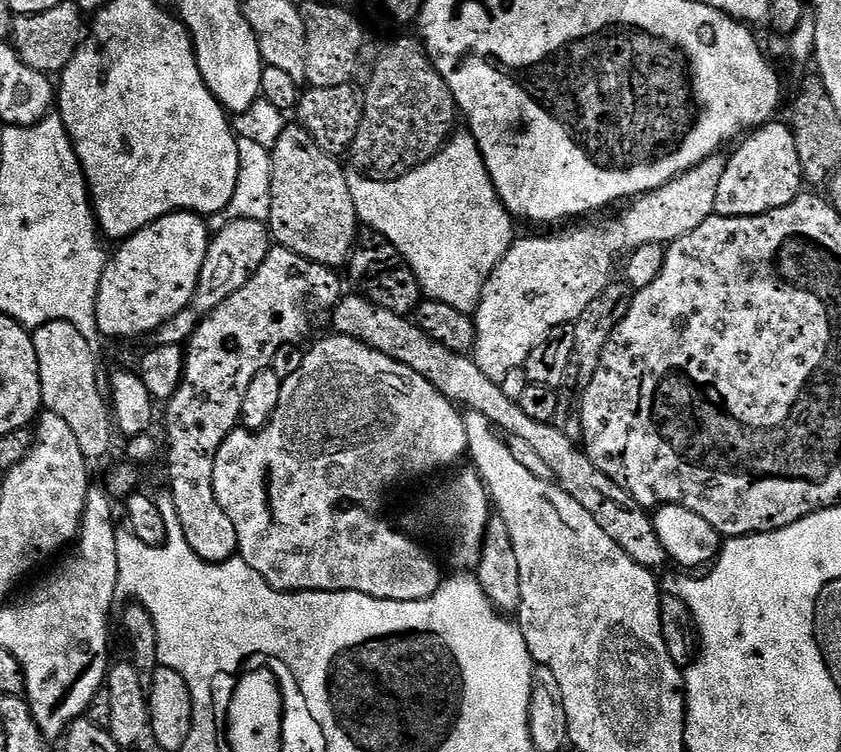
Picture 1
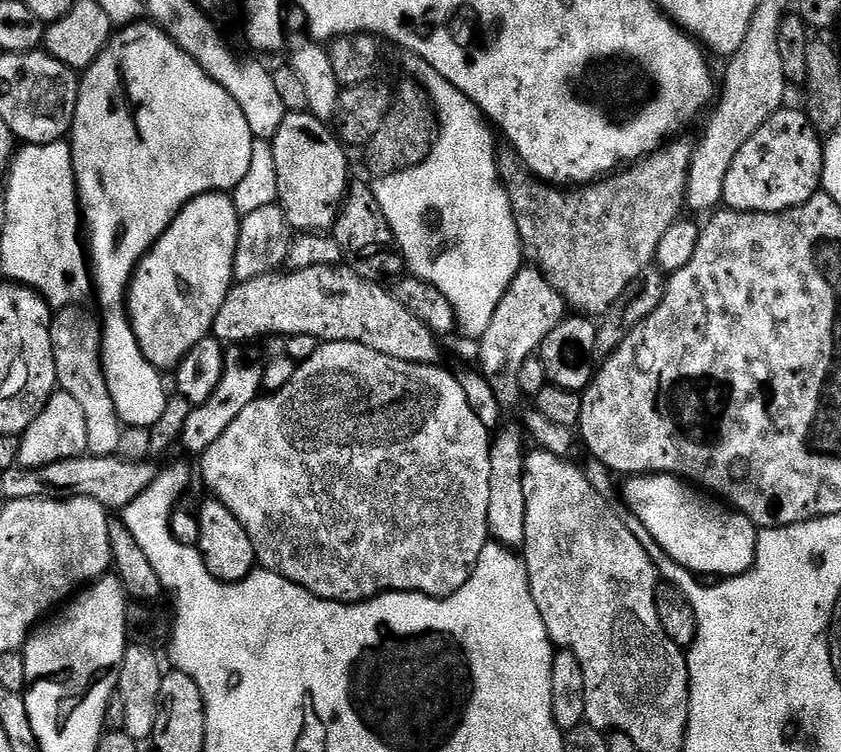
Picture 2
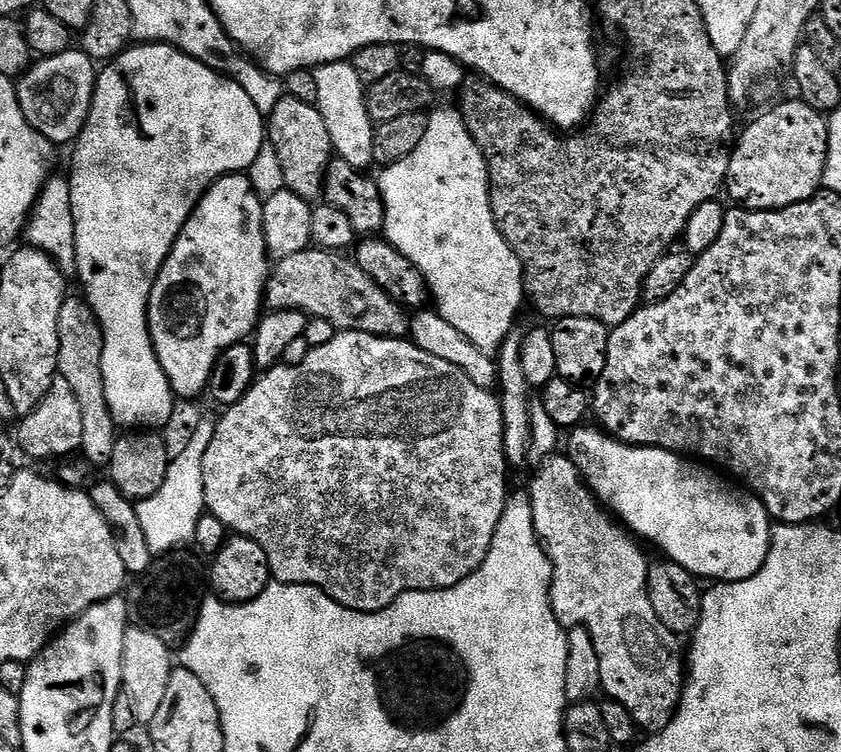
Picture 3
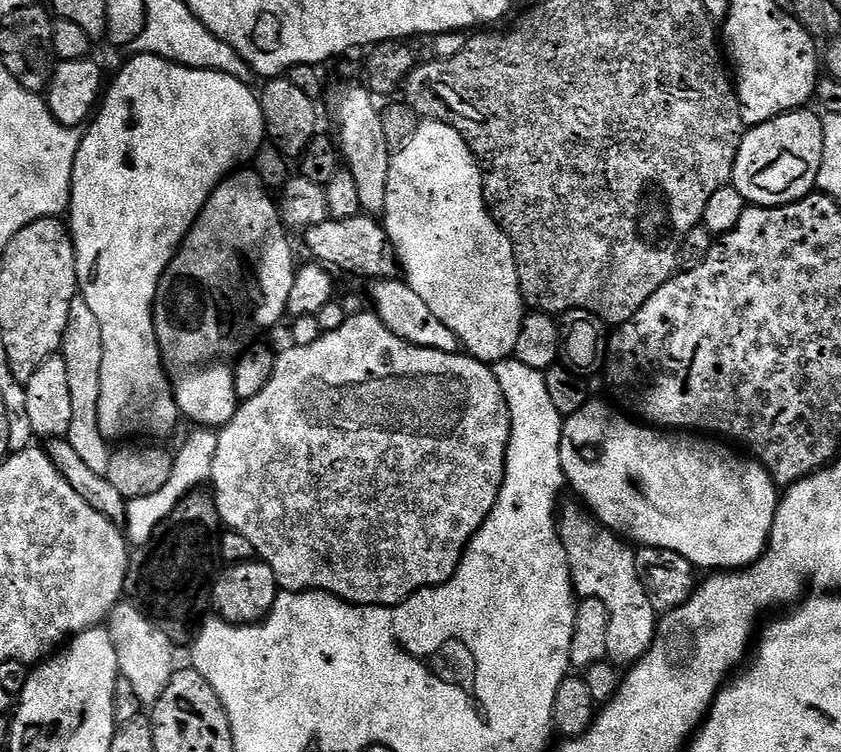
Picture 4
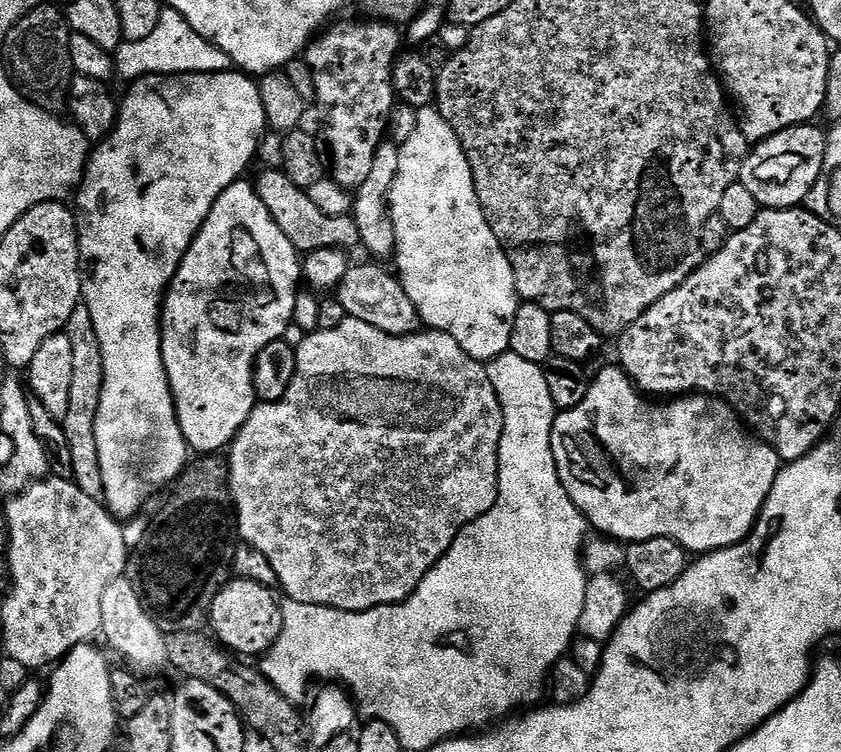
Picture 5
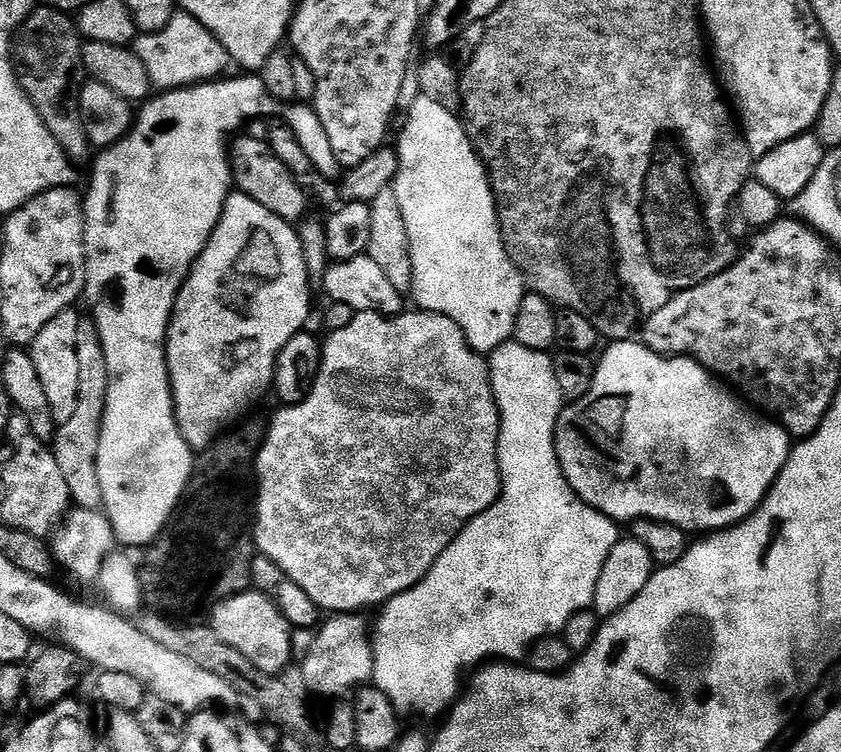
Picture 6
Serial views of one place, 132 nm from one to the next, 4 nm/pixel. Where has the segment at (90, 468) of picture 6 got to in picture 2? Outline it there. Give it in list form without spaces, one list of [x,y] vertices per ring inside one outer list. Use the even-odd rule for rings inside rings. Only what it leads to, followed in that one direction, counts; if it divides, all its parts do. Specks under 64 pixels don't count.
[[[80,306],[61,308],[53,315],[52,329],[50,330],[50,342],[54,348],[54,370],[56,371],[56,382],[59,391],[65,392],[67,399],[82,410],[86,418],[86,442],[88,452],[93,456],[115,456],[119,450],[119,442],[125,425],[122,423],[118,410],[114,406],[114,398],[110,398],[108,383],[104,377],[104,361],[100,359],[100,338],[102,335],[102,324],[95,315],[91,316]]]

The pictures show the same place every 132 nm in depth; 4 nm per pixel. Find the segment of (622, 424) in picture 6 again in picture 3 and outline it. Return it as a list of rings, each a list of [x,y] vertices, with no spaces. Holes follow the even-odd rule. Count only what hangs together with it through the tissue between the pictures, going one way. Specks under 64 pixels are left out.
[[[581,426],[569,435],[572,437],[568,440],[567,455],[576,463],[576,469],[583,476],[585,484],[591,488],[592,495],[619,517],[625,529],[631,530],[641,541],[649,540],[650,543],[657,544],[667,559],[673,560],[697,578],[709,576],[712,582],[727,582],[745,580],[758,574],[762,562],[766,562],[774,527],[774,521],[759,496],[741,490],[711,467],[693,462],[679,452],[623,444],[599,427],[588,427]]]

